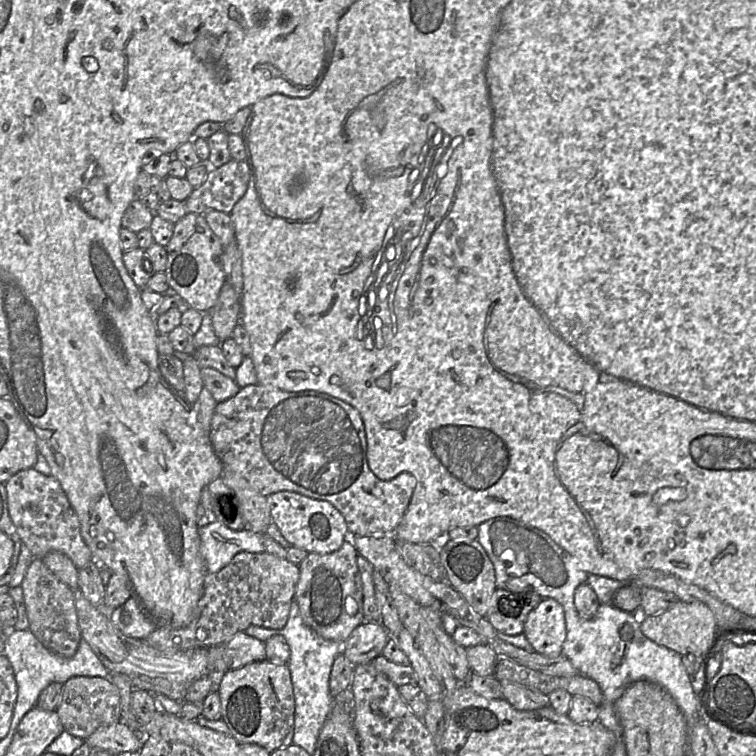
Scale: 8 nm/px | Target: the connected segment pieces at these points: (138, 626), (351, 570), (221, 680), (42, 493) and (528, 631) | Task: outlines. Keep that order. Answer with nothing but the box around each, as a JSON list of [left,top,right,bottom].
[[108,596,156,640],[294,536,364,642],[216,659,295,753],[4,468,94,569],[523,598,566,658]]

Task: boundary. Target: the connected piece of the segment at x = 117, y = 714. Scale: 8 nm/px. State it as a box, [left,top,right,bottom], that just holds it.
[55,676,122,740]

